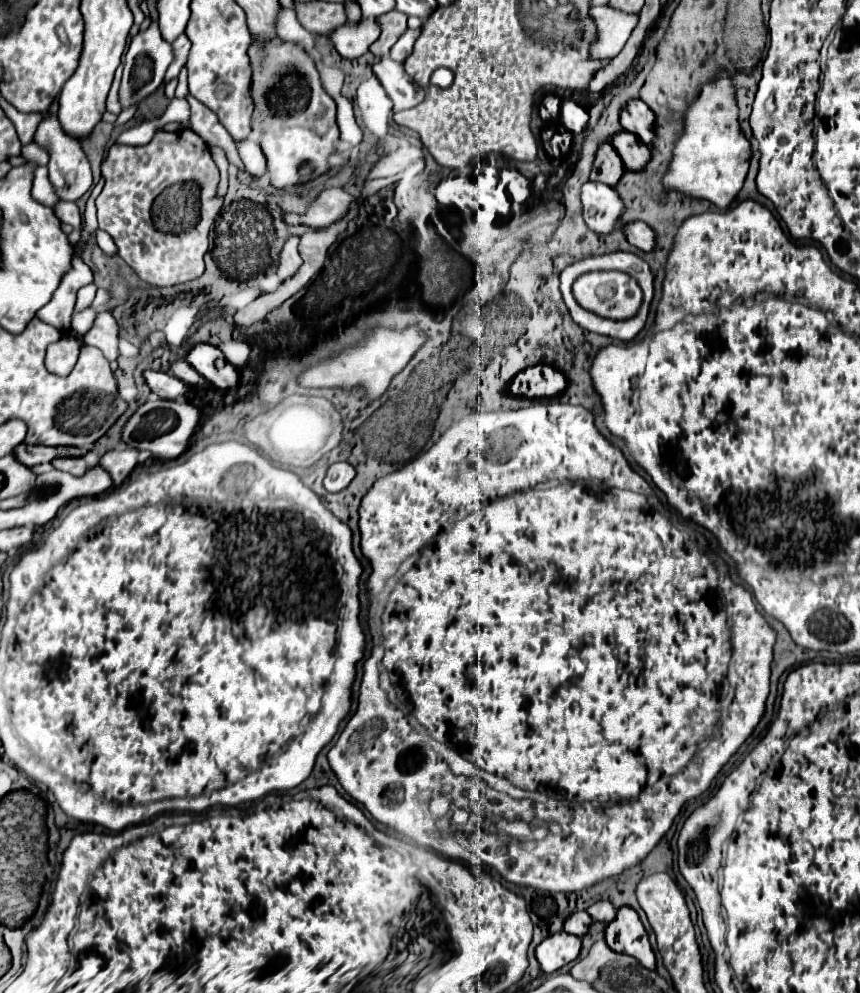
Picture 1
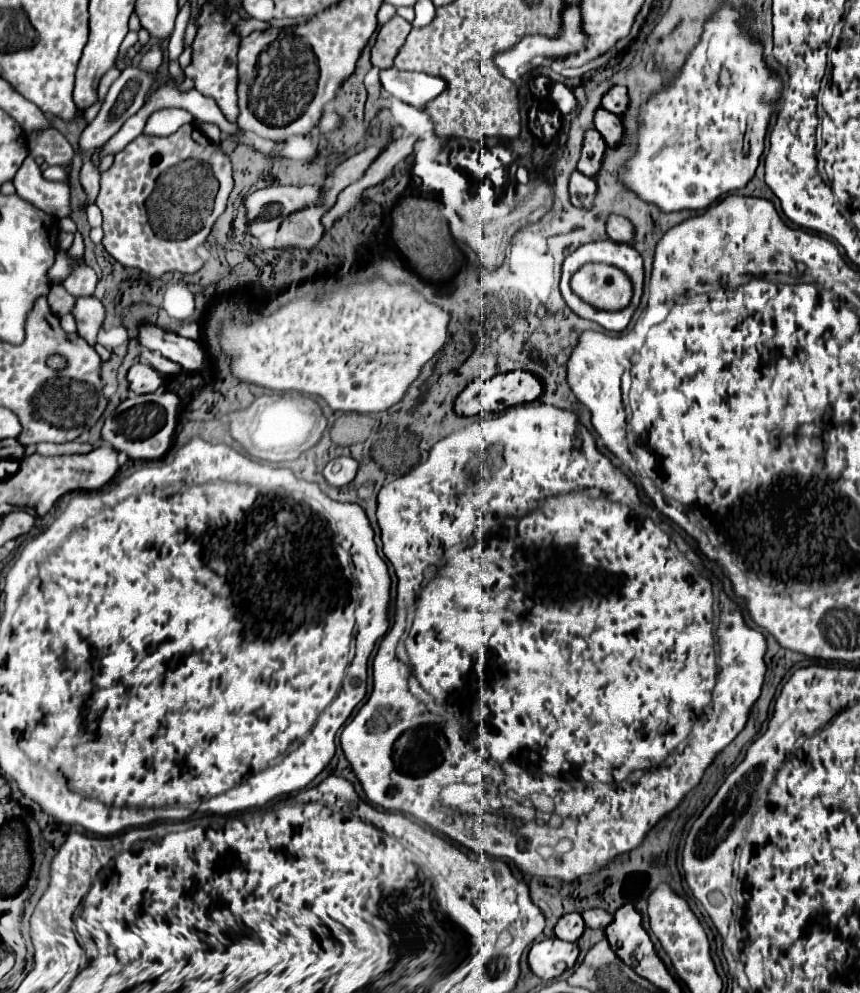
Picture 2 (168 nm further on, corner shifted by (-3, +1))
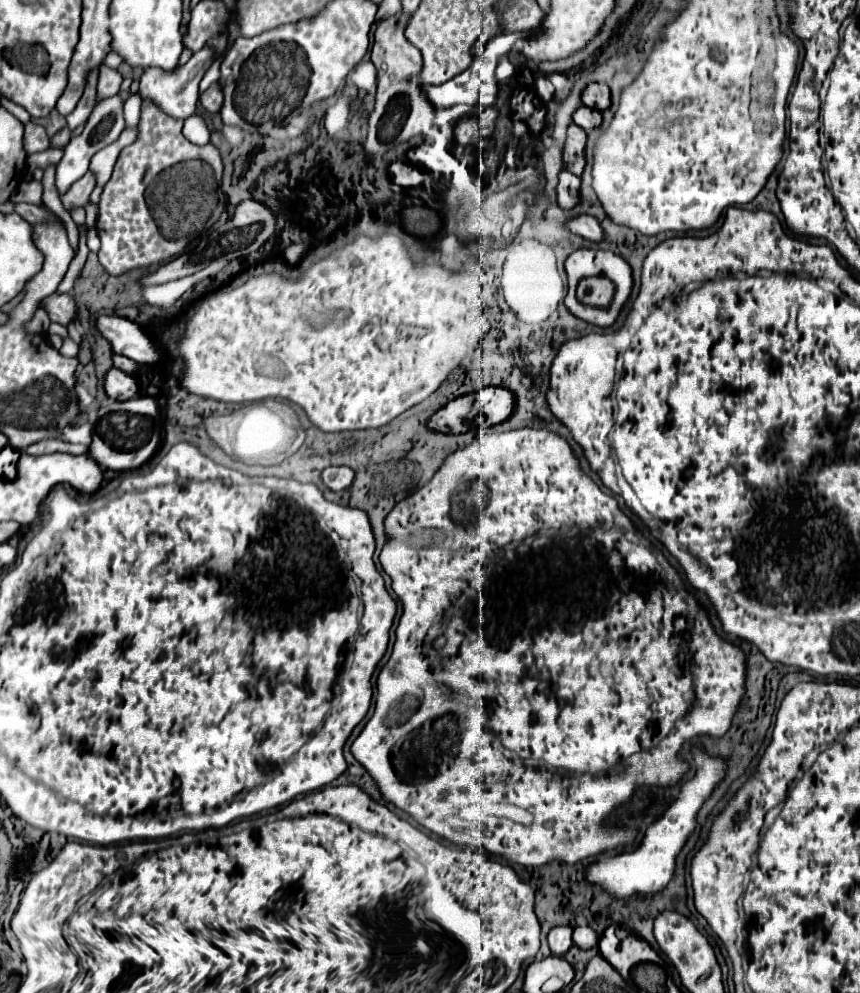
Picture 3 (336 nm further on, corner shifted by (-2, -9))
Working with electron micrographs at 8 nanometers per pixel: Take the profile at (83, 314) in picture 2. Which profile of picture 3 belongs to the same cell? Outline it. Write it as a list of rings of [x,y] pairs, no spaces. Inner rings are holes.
[[[50,295],[42,301],[42,305],[46,305],[48,315],[52,321],[68,327],[72,321],[78,319],[78,303],[74,301],[74,297],[70,295]]]

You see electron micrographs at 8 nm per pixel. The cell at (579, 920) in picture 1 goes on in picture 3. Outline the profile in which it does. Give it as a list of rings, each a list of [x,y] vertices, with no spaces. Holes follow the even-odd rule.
[[[562,925],[562,927],[554,927],[552,931],[550,931],[550,935],[548,935],[548,945],[550,945],[550,951],[554,953],[554,955],[564,955],[572,945],[574,945],[574,941],[572,941],[572,927],[568,927],[568,925]]]

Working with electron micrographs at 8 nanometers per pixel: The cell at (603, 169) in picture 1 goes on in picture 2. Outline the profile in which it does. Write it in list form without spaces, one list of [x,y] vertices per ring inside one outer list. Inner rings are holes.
[[[587,129],[583,135],[583,149],[581,149],[581,159],[577,163],[577,171],[585,173],[587,177],[593,177],[601,167],[605,147],[607,145],[603,137],[595,129]]]

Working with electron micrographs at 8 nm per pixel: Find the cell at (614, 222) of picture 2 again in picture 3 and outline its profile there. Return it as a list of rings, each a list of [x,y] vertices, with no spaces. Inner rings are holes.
[[[578,215],[568,223],[568,229],[574,231],[576,235],[590,239],[590,241],[602,241],[606,237],[602,225],[598,223],[598,219],[590,217],[590,215]]]

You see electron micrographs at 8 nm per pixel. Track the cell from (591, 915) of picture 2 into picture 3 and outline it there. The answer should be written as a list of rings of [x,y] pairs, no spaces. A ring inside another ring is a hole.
[[[582,925],[574,929],[574,945],[578,945],[580,949],[590,949],[596,943],[598,943],[598,933],[592,927]]]

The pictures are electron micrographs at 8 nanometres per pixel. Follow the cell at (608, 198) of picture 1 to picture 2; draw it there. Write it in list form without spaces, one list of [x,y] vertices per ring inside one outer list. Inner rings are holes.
[[[579,171],[571,173],[571,177],[569,177],[569,199],[573,205],[589,207],[593,203],[595,191],[597,191],[597,185],[591,177],[585,177]]]

